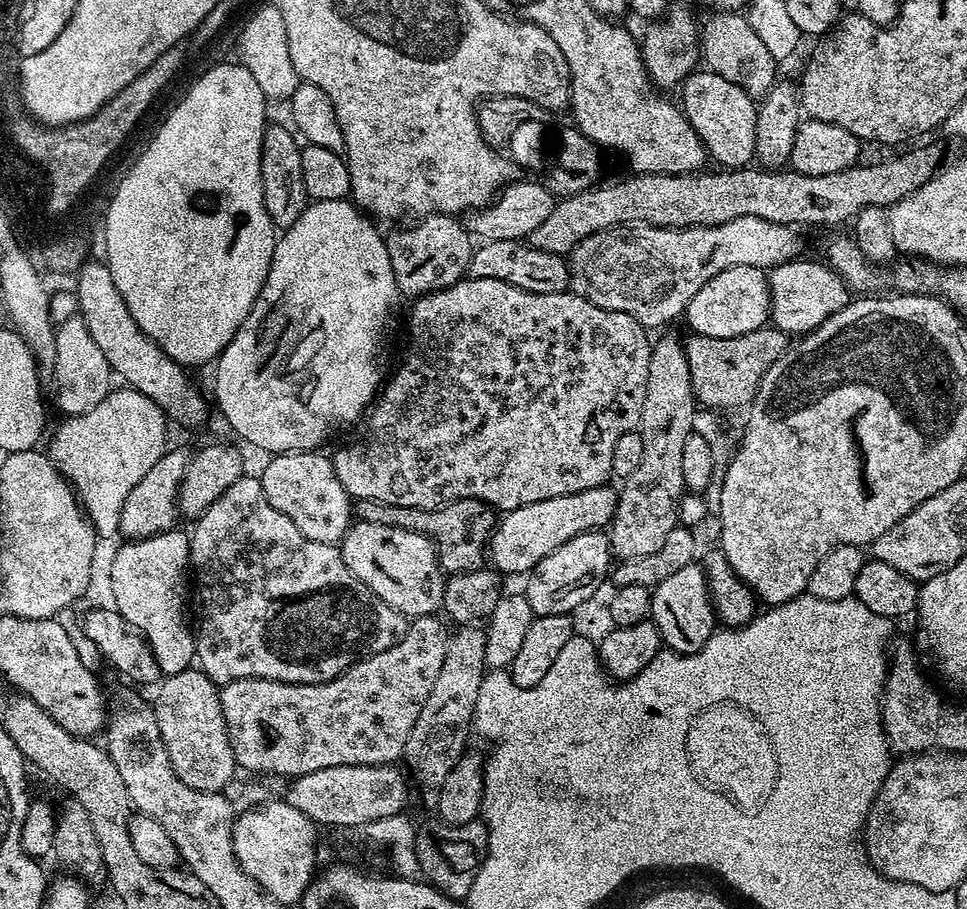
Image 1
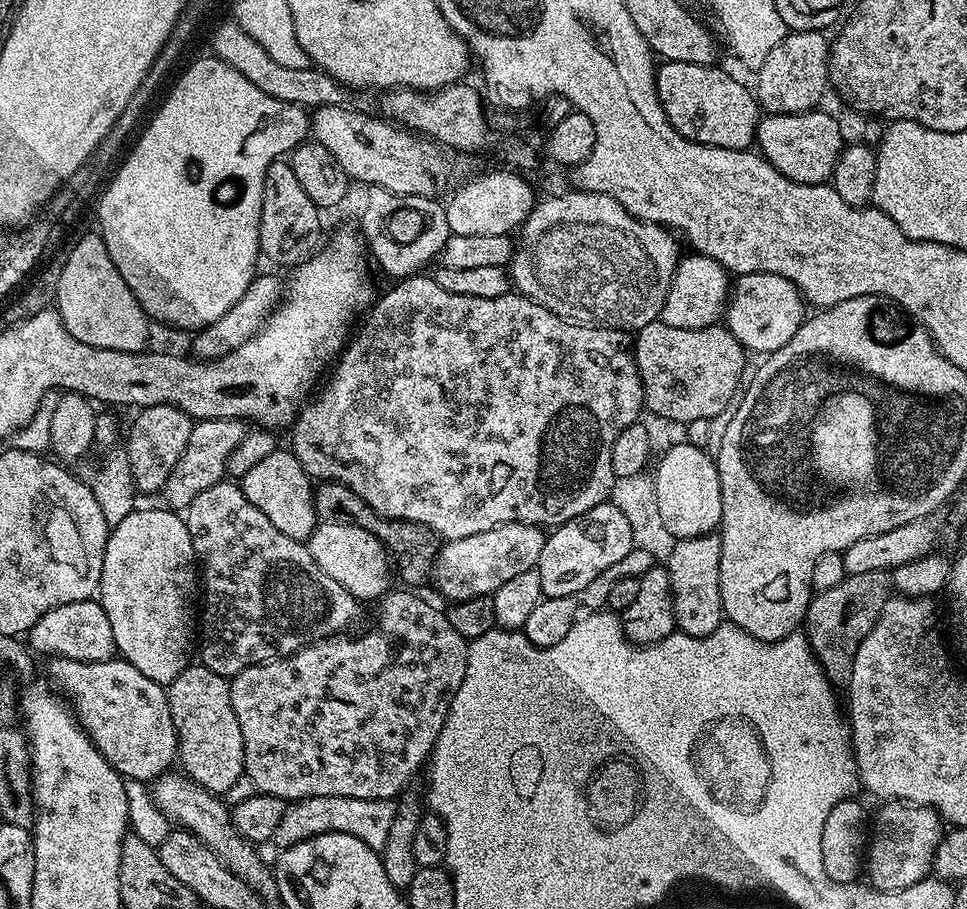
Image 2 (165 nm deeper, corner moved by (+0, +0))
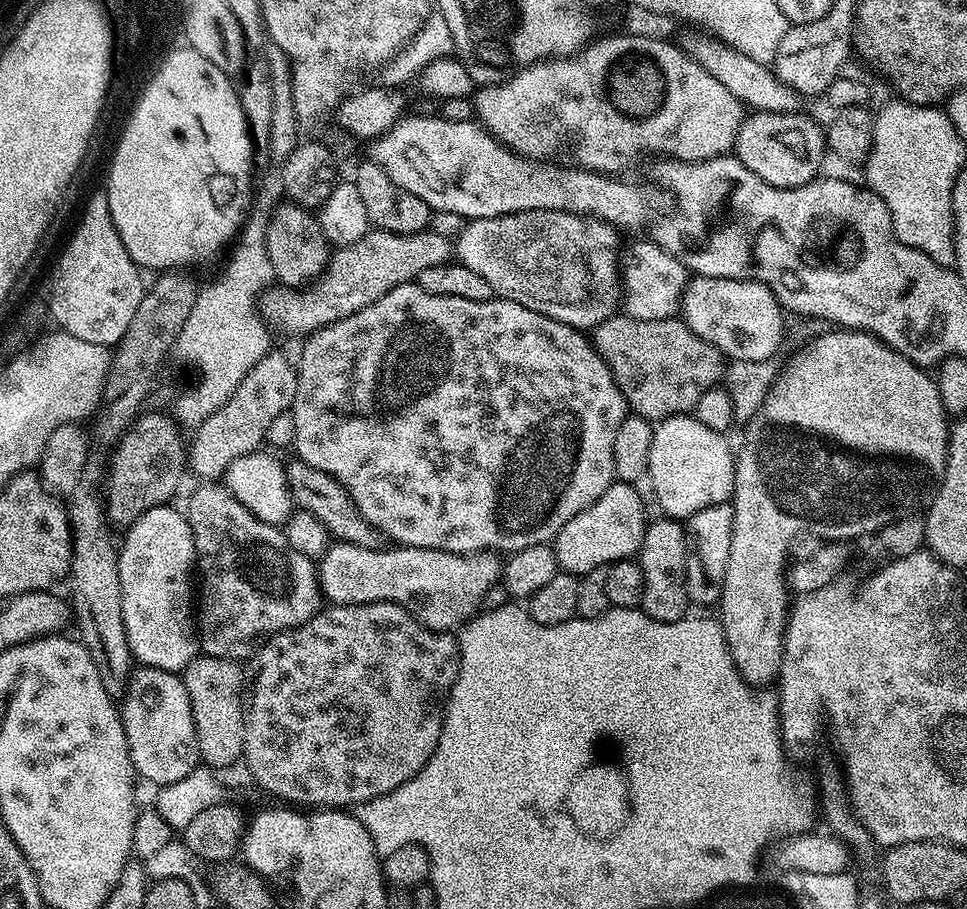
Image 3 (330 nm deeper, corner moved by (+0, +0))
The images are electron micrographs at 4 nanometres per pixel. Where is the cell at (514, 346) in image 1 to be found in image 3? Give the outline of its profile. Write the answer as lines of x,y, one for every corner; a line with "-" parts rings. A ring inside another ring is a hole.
413,282
394,286
394,290
382,294
382,298
378,298
378,302
370,302
370,306
362,306
362,310
318,329
317,332
313,332
311,336
307,337
303,344
304,349
301,350
300,360
298,359
296,364
296,393
290,409
294,418
294,434
296,435
295,455
299,459
305,460
310,466
314,466
318,470
330,474
338,482
342,482
342,486
346,486
348,497
352,499
354,506
358,506
358,510
364,515
366,522
373,524
379,532
384,533
389,541
395,542
397,545
406,548
446,550
447,552
457,552
463,556
467,552
511,554
518,550
526,550
526,546
538,546
555,541
562,526
566,526
566,522
570,522
570,518
574,518
574,514
582,514
582,510
586,510
586,506
598,502
598,498
602,498
602,494
606,494
606,490
614,482
616,475
614,470
614,438
618,434
618,426
622,426
622,422
630,414
630,409
622,390
618,390
606,362
600,357
596,347
592,345
591,339
581,329
571,328
569,324
563,324
554,318
538,314
513,300
493,298
482,302
470,302
470,298
426,294
426,290
422,290

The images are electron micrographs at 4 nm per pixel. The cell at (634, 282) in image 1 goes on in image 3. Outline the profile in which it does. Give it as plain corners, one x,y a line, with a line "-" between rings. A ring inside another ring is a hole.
530,210
529,212
515,212
505,216
494,218
482,218
481,220
469,220
465,223
460,235
454,240
454,256
461,264
465,264
474,274
486,278
490,282
493,293
501,300
513,300
530,310
534,310
543,316
554,318
563,324
569,324
571,328
591,330
606,322
611,316
617,315
622,304
622,243
621,233
613,224
607,224
605,220
599,220
593,216
579,216
573,212
559,212
558,210

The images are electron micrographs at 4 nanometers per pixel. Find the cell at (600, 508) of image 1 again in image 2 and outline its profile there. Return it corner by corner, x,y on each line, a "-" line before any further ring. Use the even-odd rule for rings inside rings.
503,524
494,530
482,530
482,534
470,534
470,538
441,543
434,565
434,584
436,580
448,602
491,597
502,582
510,582
510,578
535,569
545,535
545,529
534,524

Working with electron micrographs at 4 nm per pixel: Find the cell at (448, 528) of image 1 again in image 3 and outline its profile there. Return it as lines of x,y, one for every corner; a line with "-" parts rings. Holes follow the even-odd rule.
292,458
284,464
286,482
290,486
293,505
301,512
314,514
322,526
326,526
329,537
335,538
342,544
353,544
362,546
366,550
385,547
386,537
383,532
374,527
370,522
366,522
364,515
354,506
354,502
348,497
346,486
338,482
330,474
310,466
305,460

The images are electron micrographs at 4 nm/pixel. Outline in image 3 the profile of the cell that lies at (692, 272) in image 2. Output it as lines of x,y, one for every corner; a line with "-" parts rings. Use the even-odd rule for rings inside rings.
650,238
636,240
622,252
622,308
639,320
666,320
680,312
680,299
688,285
687,266

